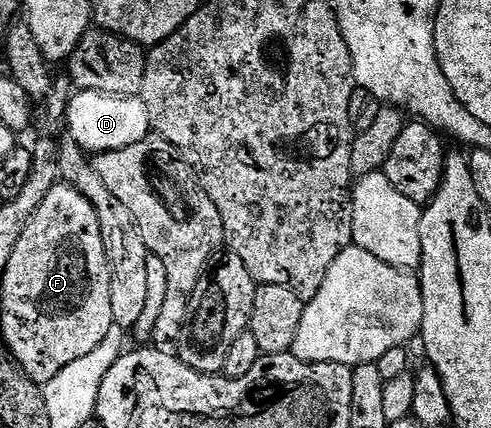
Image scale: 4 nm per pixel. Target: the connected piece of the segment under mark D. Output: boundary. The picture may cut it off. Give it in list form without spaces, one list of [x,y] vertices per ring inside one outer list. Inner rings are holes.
[[[78,91],[71,94],[68,113],[64,120],[69,129],[69,138],[76,141],[87,153],[101,153],[124,149],[128,145],[136,145],[136,141],[145,139],[152,128],[148,109],[141,98],[133,95],[109,95],[99,91]]]

